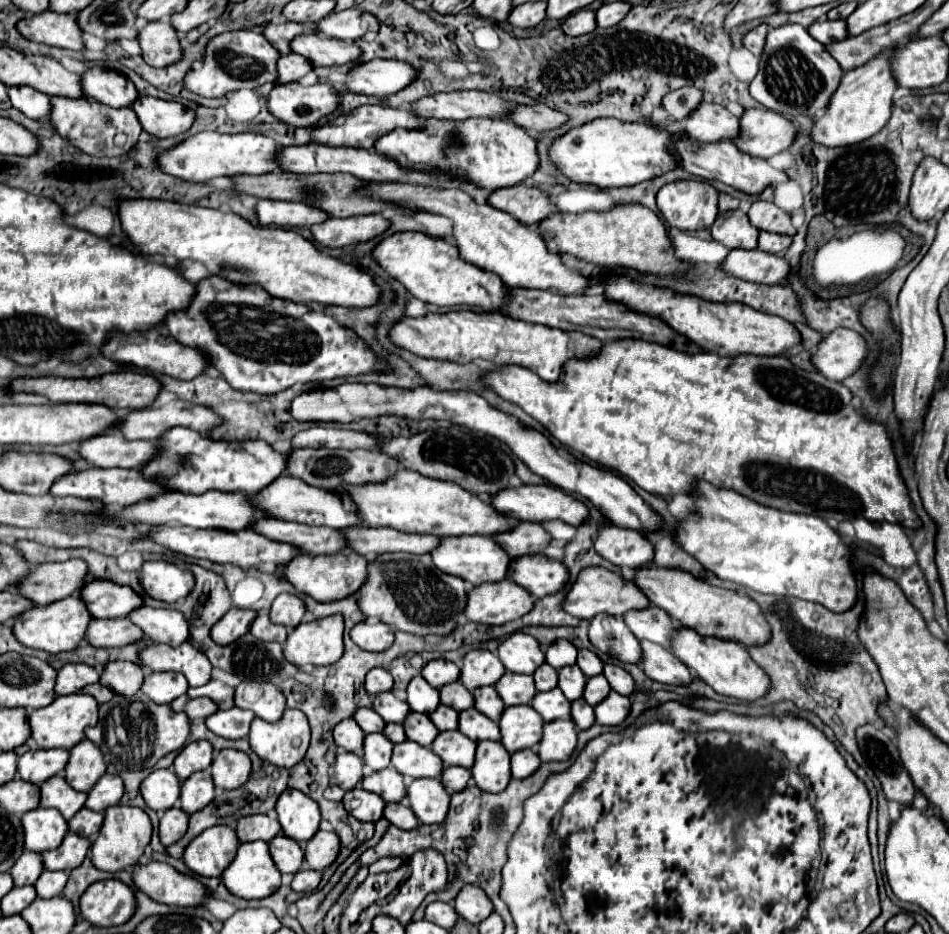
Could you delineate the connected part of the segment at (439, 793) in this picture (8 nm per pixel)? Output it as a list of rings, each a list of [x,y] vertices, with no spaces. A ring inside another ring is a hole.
[[[439,778],[411,780],[407,786],[407,802],[423,824],[443,822],[449,810],[449,794]]]

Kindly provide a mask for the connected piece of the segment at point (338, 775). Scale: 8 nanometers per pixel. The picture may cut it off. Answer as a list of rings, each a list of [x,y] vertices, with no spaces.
[[[339,752],[335,756],[335,764],[333,764],[333,778],[335,778],[337,786],[343,790],[355,788],[357,782],[363,778],[361,766],[363,766],[363,760],[359,760],[357,754]]]

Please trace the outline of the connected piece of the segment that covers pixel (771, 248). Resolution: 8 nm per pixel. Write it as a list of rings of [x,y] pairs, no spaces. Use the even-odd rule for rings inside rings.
[[[761,232],[759,234],[759,246],[763,252],[769,254],[781,254],[785,248],[791,246],[791,236],[783,234],[771,234],[771,232]]]

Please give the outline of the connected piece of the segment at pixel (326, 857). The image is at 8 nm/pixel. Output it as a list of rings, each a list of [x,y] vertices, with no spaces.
[[[317,832],[305,844],[305,864],[311,870],[327,868],[339,854],[339,838],[335,832]]]

